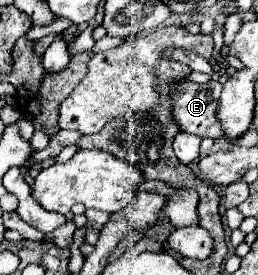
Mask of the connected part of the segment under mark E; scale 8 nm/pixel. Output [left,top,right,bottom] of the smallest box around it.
[173,80,223,140]

